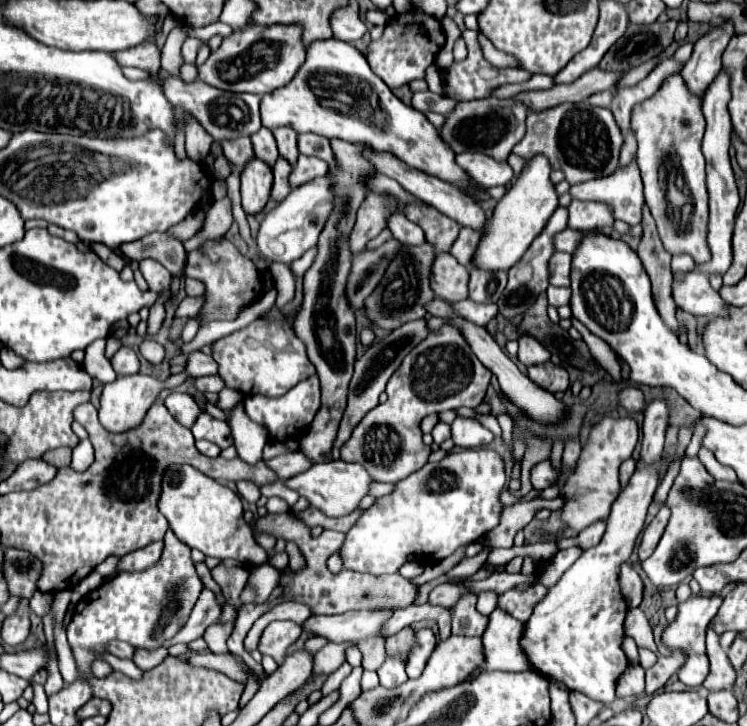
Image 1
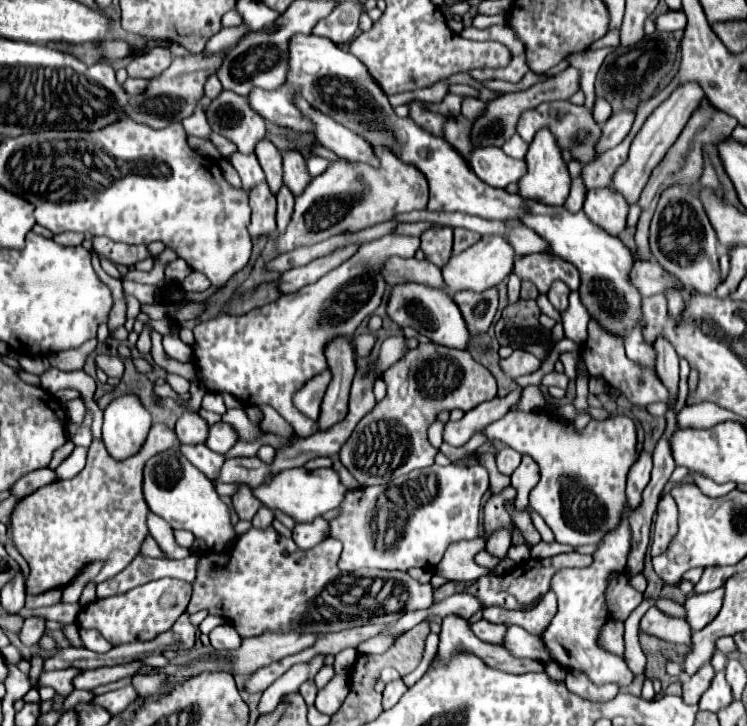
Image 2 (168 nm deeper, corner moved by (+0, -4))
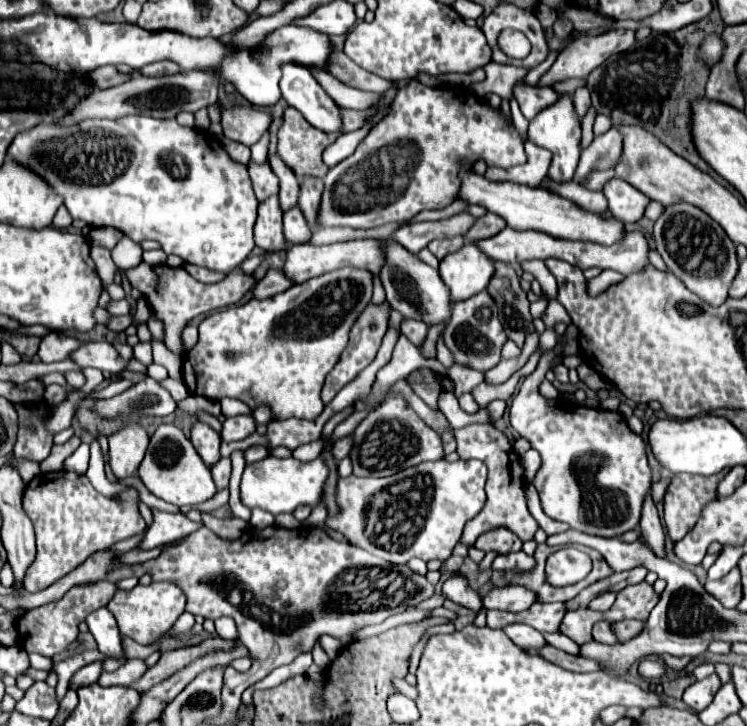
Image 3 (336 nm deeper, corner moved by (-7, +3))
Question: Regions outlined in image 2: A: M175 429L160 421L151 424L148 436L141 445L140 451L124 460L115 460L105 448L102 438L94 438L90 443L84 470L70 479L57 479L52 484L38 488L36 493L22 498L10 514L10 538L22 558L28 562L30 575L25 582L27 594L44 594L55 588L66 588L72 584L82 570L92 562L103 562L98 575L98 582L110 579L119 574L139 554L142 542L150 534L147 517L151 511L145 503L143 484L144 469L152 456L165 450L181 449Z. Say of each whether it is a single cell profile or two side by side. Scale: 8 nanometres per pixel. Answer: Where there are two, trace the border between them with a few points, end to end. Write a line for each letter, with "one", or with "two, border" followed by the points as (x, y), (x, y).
A: one

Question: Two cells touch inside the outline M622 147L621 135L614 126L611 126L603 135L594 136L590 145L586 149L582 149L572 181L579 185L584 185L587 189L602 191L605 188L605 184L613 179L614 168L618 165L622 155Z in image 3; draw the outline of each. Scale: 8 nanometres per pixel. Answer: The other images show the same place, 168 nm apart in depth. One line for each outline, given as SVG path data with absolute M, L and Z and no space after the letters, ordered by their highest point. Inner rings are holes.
M611 126L603 135L594 136L586 149L582 149L573 180L584 185L590 173L594 171L614 170L622 155L621 135Z
M614 170L594 171L586 179L584 187L593 191L602 191L605 188L605 184L613 179L613 176Z

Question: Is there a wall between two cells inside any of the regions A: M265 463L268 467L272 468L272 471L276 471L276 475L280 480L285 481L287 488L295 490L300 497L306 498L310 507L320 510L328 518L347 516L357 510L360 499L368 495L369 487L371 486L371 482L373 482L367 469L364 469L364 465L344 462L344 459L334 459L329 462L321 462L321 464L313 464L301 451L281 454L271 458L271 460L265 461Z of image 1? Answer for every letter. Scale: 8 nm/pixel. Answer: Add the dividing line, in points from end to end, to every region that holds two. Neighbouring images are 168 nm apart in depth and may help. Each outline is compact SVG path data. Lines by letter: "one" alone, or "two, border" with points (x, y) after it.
A: two, border (313, 464), (305, 471), (292, 475), (285, 481)

